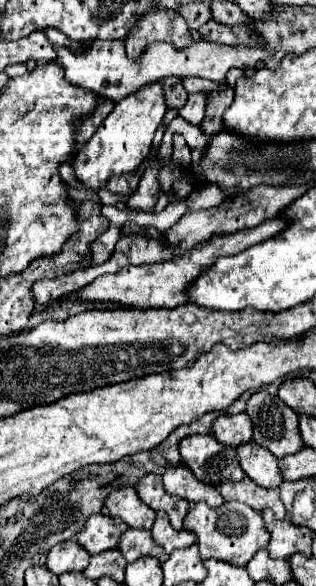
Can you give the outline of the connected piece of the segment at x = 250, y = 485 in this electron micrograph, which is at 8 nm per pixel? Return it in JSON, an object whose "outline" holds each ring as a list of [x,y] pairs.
{"outline":[[[245,477],[243,481],[227,481],[219,485],[219,493],[223,495],[225,501],[241,501],[245,505],[249,505],[255,511],[263,511],[265,507],[269,507],[277,519],[285,519],[285,507],[279,499],[279,489],[265,489],[259,487],[257,483],[253,483],[249,477]]]}

